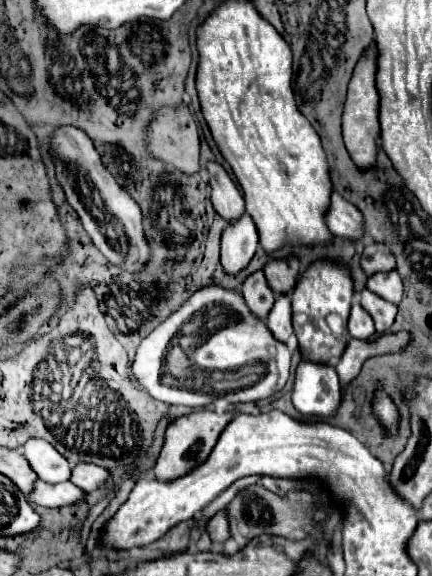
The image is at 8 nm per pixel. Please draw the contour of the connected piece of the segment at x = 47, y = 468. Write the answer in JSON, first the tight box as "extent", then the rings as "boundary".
{"extent":[23,438,71,482],"boundary":[[[29,438],[23,446],[25,458],[31,466],[31,470],[45,482],[65,482],[71,476],[69,462],[55,450],[53,444],[45,442],[43,438]]]}

